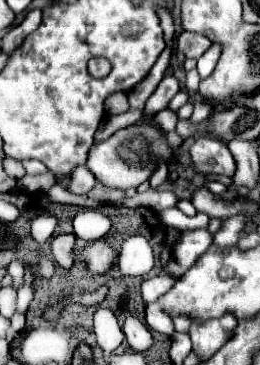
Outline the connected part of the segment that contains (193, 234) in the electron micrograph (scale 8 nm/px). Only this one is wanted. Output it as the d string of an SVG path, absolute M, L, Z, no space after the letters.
M196 229L196 231L184 231L182 243L178 243L178 251L172 253L168 265L164 265L164 271L168 271L174 277L184 275L186 269L190 269L200 255L208 251L212 243L212 233L208 229Z

